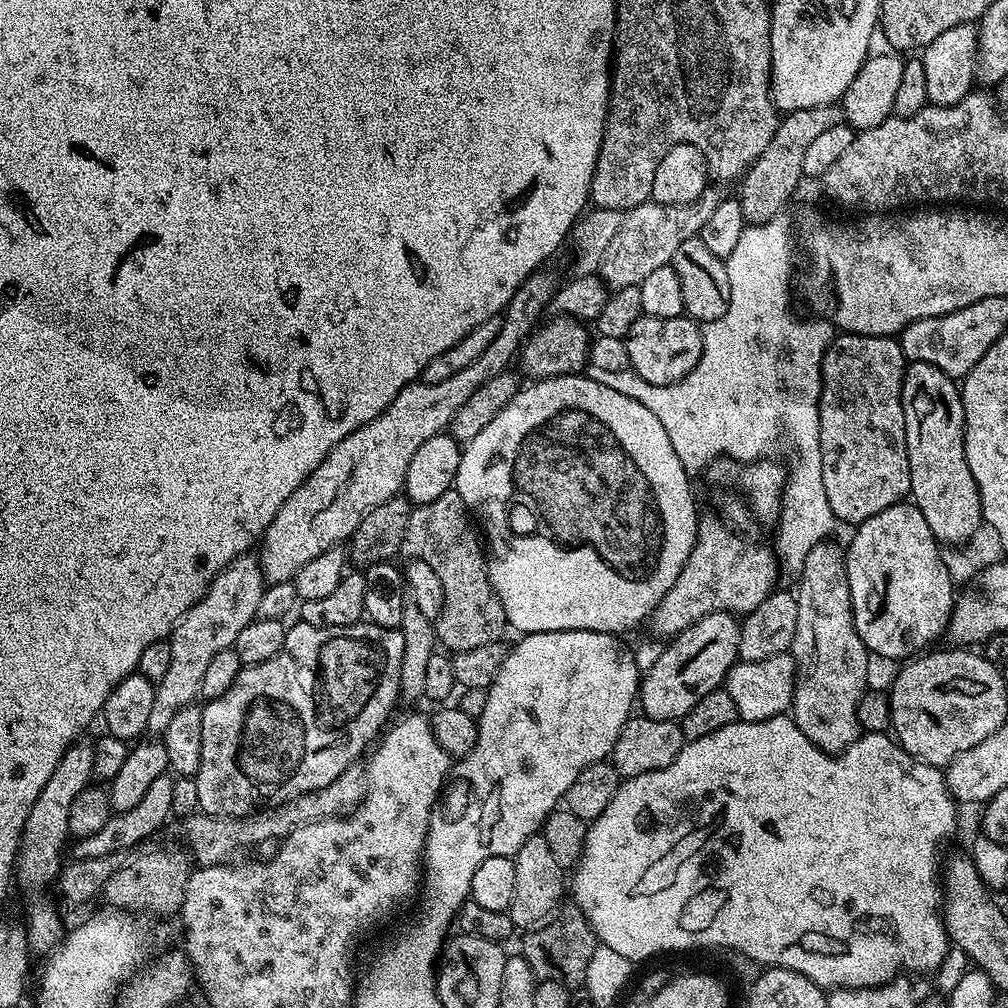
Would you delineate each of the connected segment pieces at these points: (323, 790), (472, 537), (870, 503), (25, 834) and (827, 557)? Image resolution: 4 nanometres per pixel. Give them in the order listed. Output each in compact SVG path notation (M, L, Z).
M359 763L349 766L330 782L330 786L322 786L313 792L302 794L298 798L271 808L265 808L251 816L218 816L197 814L183 821L184 836L188 839L186 845L191 859L201 868L214 866L212 856L219 862L225 861L238 848L262 844L273 840L279 842L289 836L295 828L304 824L312 824L315 820L329 820L335 816L347 816L361 800L364 799L366 787L366 772Z
M450 490L439 498L434 498L434 502L415 505L406 522L402 552L405 557L427 562L442 582L442 591L445 592L446 598L442 606L442 614L434 623L436 639L449 653L475 650L478 646L495 644L501 639L500 635L503 634L504 628L506 629L508 619L502 610L502 602L488 577L488 557L481 533L468 511L466 502L462 502L462 494Z
M840 334L822 358L822 486L826 486L833 516L849 526L874 518L874 514L901 503L912 491L900 397L905 367L900 341L892 336Z
M88 738L75 740L62 754L58 766L54 766L54 774L50 774L46 786L42 786L42 794L38 794L34 806L30 806L20 835L20 850L16 853L14 880L15 883L20 883L21 890L28 895L28 917L24 920L25 926L28 927L28 930L26 929L28 950L35 955L37 952L40 958L47 957L66 935L64 920L60 917L61 909L54 900L52 905L48 891L51 888L53 891L57 883L62 861L65 859L64 852L66 856L66 845L70 840L68 831L70 802L74 802L74 798L78 798L78 794L82 794L82 790L86 790L93 783L93 768L93 741Z
M827 538L814 546L798 572L800 589L794 592L798 602L798 626L790 649L796 663L796 685L790 719L814 746L823 752L839 754L862 735L858 702L869 687L870 653L854 626L845 549L841 545L839 548L833 540Z

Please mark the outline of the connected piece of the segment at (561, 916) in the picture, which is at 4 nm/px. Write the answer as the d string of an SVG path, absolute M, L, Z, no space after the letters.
M568 902L557 907L551 919L541 924L539 928L525 931L523 936L522 955L530 970L536 975L537 981L558 982L569 990L579 989L583 985L586 966L590 966L590 958L594 955L598 941L586 914L582 914L577 904Z

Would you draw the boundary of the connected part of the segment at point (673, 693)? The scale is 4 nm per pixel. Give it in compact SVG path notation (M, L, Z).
M715 612L714 614L706 614L706 618L698 618L696 624L692 624L686 630L682 630L676 636L671 637L661 647L658 662L654 662L654 666L650 666L643 673L638 693L639 711L655 720L678 722L698 701L706 698L706 694L710 694L716 688L721 687L724 679L728 677L730 669L738 662L740 625L741 621L733 613Z

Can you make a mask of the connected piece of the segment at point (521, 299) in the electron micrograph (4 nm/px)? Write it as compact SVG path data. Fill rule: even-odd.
M533 274L528 277L527 282L521 286L520 289L514 294L514 298L506 311L503 313L504 325L502 330L498 330L498 338L494 338L494 342L490 342L490 347L482 353L482 358L478 358L478 362L474 362L470 366L465 366L464 369L458 370L458 374L453 374L451 378L446 378L442 382L434 382L433 384L426 384L423 382L413 382L408 384L400 391L394 398L394 402L390 402L390 406L378 418L374 418L370 423L363 424L358 430L354 430L346 438L342 438L342 442L338 442L338 446L334 446L326 454L324 461L312 471L312 476L304 480L302 486L298 486L298 490L294 490L294 494L290 494L290 498L286 498L286 502L282 502L282 510L278 510L278 514L274 514L274 518L270 522L270 526L262 539L259 541L258 559L260 561L260 569L264 571L264 578L268 584L286 584L291 581L292 577L298 574L298 570L302 570L302 566L306 566L306 562L310 562L310 558L318 558L318 554L322 554L326 550L330 550L336 544L344 544L353 534L358 526L358 522L362 522L362 518L366 518L366 514L370 510L374 510L374 506L382 506L382 502L386 502L392 496L401 495L404 487L404 479L406 478L406 470L410 470L410 458L414 458L414 453L418 451L418 446L422 446L422 442L426 442L426 438L434 438L439 432L445 431L451 425L454 414L458 414L458 406L463 406L465 402L472 397L478 390L482 390L482 386L486 386L486 382L490 382L490 378L498 378L498 374L509 371L510 365L508 364L517 359L518 353L525 340L532 335L534 329L537 327L540 315L545 315L548 303L552 300L558 287L558 280L552 276L540 276L544 274Z

